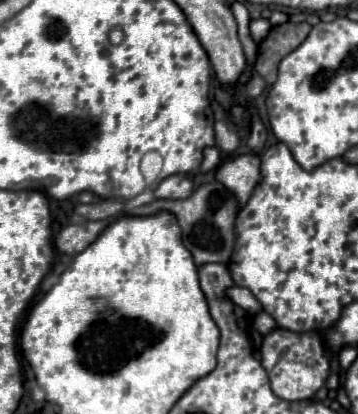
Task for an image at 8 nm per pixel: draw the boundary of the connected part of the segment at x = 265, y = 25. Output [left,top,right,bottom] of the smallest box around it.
[251,18,271,42]

